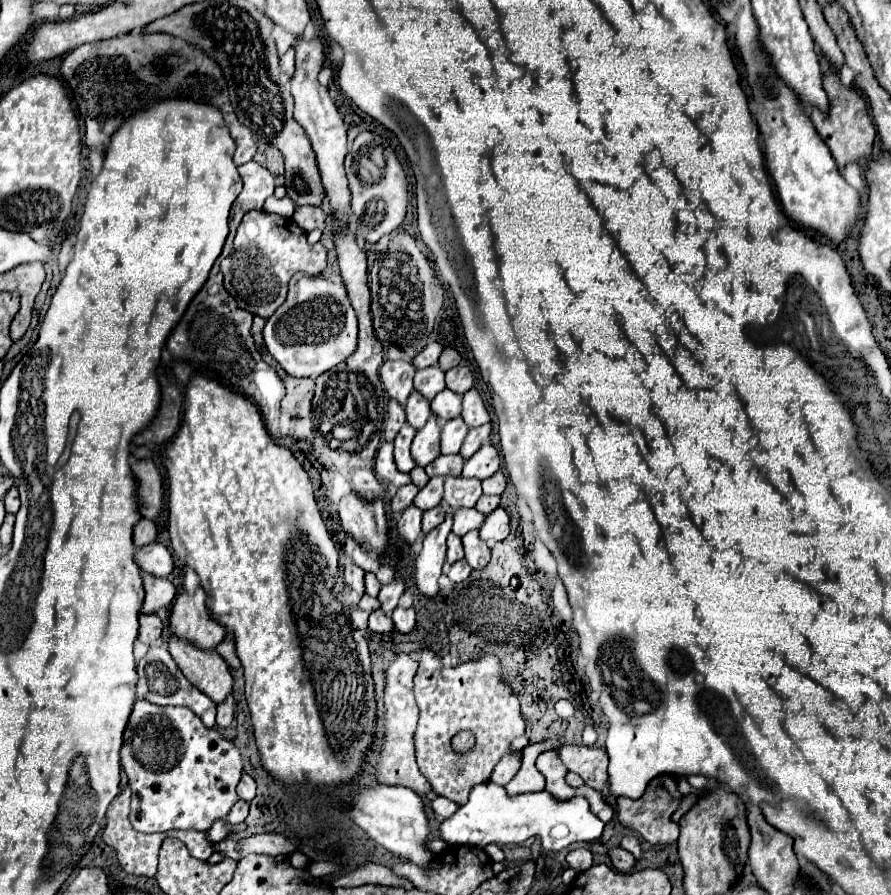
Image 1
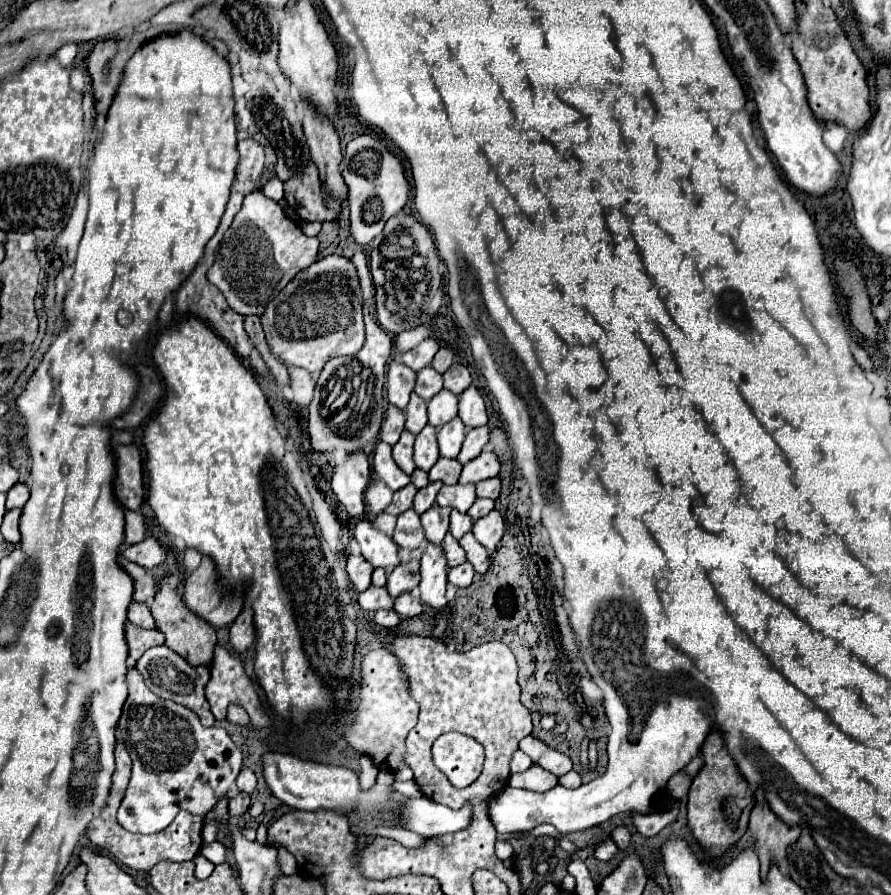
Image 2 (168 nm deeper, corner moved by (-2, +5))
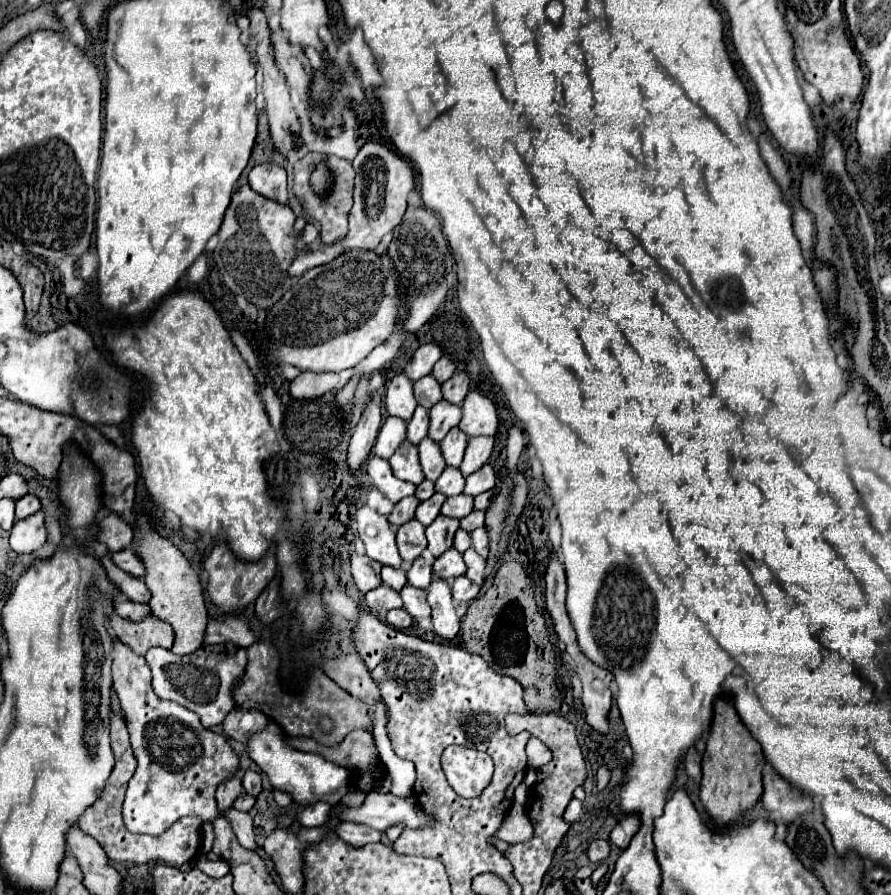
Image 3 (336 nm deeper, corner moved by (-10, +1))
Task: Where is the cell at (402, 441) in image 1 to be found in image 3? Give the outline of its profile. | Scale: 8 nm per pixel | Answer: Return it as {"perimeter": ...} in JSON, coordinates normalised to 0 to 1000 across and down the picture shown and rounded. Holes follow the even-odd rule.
{"perimeter":[[[451,493],[451,497],[438,511],[438,520],[442,531],[451,537],[460,537],[465,542],[471,542],[476,537],[476,531],[469,517],[469,502],[460,493]]]}

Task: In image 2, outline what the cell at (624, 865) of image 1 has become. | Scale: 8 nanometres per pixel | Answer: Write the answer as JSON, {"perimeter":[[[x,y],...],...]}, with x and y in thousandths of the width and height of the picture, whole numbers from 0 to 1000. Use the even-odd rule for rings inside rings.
{"perimeter":[[[676,937],[667,949],[667,958],[673,960],[673,962],[682,962],[691,955],[691,951],[694,951],[694,946],[689,944],[687,937]]]}

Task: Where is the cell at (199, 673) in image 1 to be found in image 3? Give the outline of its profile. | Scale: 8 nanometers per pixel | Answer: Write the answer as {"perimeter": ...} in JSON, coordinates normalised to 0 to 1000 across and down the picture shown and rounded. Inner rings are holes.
{"perimeter":[[[162,575],[153,578],[150,596],[153,596],[150,604],[157,604],[153,616],[164,631],[162,649],[166,654],[166,658],[171,660],[171,669],[168,669],[171,685],[177,692],[191,696],[195,703],[195,709],[198,709],[193,727],[200,732],[209,732],[209,730],[215,730],[218,725],[224,725],[229,721],[229,709],[231,709],[231,701],[233,701],[233,680],[231,680],[229,658],[222,649],[222,642],[213,634],[209,622],[191,604],[182,602],[177,596],[173,596],[168,591],[166,580]]]}

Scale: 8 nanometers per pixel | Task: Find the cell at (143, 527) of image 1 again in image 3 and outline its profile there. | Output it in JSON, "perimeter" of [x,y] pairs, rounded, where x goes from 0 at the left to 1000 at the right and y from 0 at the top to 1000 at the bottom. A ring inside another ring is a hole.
{"perimeter":[[[123,573],[121,578],[112,580],[110,584],[110,604],[119,607],[123,616],[137,616],[148,609],[150,602],[150,589],[130,573]]]}

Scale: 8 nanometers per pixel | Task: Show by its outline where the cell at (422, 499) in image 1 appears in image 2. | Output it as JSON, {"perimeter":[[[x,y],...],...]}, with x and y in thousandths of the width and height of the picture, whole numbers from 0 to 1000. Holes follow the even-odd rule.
{"perimeter":[[[483,540],[480,544],[471,546],[471,549],[467,551],[467,555],[465,555],[465,564],[462,564],[462,569],[465,569],[469,575],[474,575],[476,571],[480,571],[480,569],[487,564],[494,544],[496,544],[496,540]]]}

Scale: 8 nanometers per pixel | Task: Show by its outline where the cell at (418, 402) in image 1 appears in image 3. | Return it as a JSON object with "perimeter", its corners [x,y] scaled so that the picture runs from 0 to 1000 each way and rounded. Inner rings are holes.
{"perimeter":[[[469,453],[462,468],[458,470],[458,493],[469,497],[480,486],[480,473],[483,473],[483,468],[480,468],[478,455]]]}

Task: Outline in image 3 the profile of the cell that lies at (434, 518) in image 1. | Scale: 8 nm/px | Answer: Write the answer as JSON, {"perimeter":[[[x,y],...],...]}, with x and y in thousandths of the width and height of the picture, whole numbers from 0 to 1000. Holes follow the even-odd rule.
{"perimeter":[[[492,575],[492,580],[487,580],[487,584],[483,584],[478,589],[478,602],[480,602],[480,616],[487,622],[494,622],[498,616],[503,616],[507,611],[510,604],[510,596],[516,589],[516,582],[510,578],[501,578],[501,575]]]}

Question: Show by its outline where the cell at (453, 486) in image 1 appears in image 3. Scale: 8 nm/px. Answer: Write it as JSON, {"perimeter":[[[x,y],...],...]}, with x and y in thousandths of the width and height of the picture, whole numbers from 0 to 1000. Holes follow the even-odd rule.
{"perimeter":[[[516,551],[516,553],[512,553],[512,555],[503,555],[501,560],[498,560],[498,564],[496,564],[496,575],[505,575],[505,573],[525,573],[527,575],[527,571],[532,569],[532,555],[527,555],[527,553],[521,553],[521,551]]]}

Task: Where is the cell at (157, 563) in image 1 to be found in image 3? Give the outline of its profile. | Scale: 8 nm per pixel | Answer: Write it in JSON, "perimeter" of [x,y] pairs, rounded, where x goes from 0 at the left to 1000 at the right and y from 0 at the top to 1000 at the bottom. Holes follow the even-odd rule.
{"perimeter":[[[148,611],[128,618],[128,620],[126,620],[126,627],[128,627],[135,636],[139,636],[141,640],[146,640],[146,642],[150,642],[150,645],[159,645],[159,642],[164,640],[164,634],[159,634],[159,625],[155,625],[155,618],[153,618]]]}

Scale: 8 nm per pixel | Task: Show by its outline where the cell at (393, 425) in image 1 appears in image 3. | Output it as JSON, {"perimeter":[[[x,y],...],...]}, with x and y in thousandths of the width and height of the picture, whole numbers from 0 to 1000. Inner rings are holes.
{"perimeter":[[[435,466],[424,484],[420,506],[435,513],[435,511],[440,511],[440,506],[447,502],[447,497],[453,491],[456,491],[456,470],[444,468],[444,466]]]}

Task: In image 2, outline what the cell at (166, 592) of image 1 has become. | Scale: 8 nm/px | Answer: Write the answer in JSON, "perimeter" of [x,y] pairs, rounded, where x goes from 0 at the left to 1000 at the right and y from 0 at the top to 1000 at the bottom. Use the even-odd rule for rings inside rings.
{"perimeter":[[[132,625],[132,631],[148,645],[150,649],[150,672],[166,674],[173,667],[173,642],[168,642],[162,634],[155,634],[153,629],[146,629],[141,625]]]}

